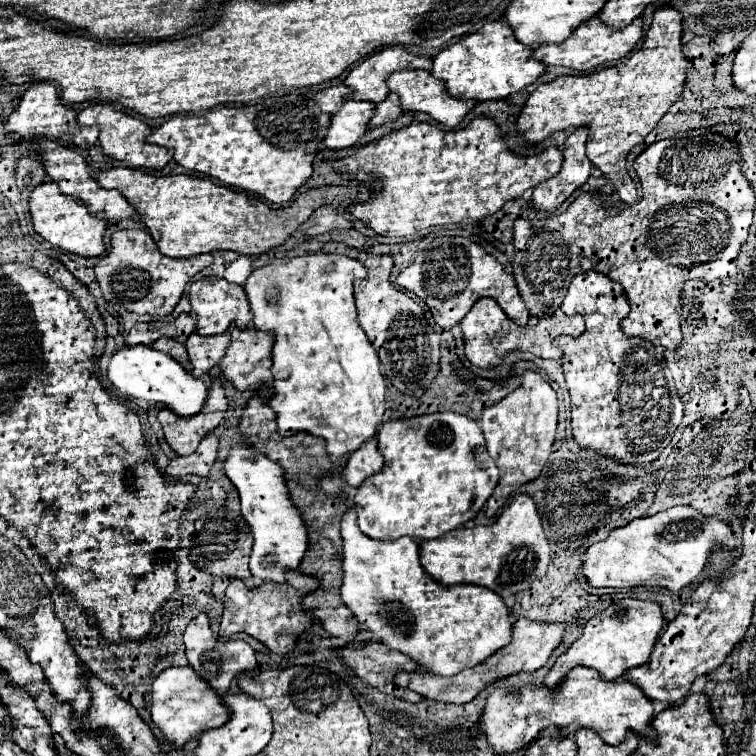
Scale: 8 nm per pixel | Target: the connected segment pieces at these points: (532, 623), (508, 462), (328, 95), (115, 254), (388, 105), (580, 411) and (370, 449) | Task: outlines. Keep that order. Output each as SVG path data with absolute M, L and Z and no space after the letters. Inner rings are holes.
M518 618L518 622L514 624L512 642L506 648L492 654L482 664L468 668L468 670L464 670L464 672L460 672L452 678L436 676L436 674L430 674L430 672L398 672L394 682L402 688L418 692L420 696L424 696L428 700L464 704L464 702L474 700L478 696L478 692L484 690L492 682L498 682L502 678L518 674L518 672L536 672L536 670L544 668L550 654L554 652L554 648L562 642L562 636L564 636L564 624L560 624L560 622L536 622L536 620L530 620L530 618Z
M528 370L520 388L510 392L504 400L490 406L482 414L482 432L486 436L486 450L498 464L502 480L486 502L486 516L492 518L506 504L506 500L516 492L516 486L532 482L540 476L554 444L556 424L558 424L558 398L552 386L542 378L540 372Z
M338 84L338 86L330 86L322 92L316 94L316 102L320 104L320 108L328 114L334 114L340 110L340 104L344 104L344 100L350 96L350 90L348 86L344 84Z
M116 230L110 240L110 252L94 266L102 296L108 302L120 304L134 314L168 316L180 302L184 286L192 276L212 264L212 254L198 254L192 258L168 258L156 248L152 236L144 230Z
M390 92L388 98L376 106L376 114L370 120L370 124L372 124L372 128L376 128L376 126L382 126L382 124L398 120L402 114L404 114L404 110L400 106L400 98L394 92Z
M598 272L578 274L566 292L566 298L562 302L562 312L580 314L586 322L586 332L578 338L560 336L556 338L556 344L564 350L562 364L564 364L568 392L572 398L574 440L580 444L580 448L590 448L604 458L612 458L622 464L636 464L636 458L640 454L648 454L648 428L650 420L654 420L656 406L652 404L652 396L644 394L644 356L640 360L638 340L626 338L620 328L620 320L628 316L628 310L630 310L628 298L618 282Z
M368 440L362 448L352 452L342 466L342 476L350 488L358 488L364 478L382 470L384 456L380 454L376 440Z

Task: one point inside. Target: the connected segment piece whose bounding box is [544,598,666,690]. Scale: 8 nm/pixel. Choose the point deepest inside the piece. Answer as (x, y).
(621, 637)

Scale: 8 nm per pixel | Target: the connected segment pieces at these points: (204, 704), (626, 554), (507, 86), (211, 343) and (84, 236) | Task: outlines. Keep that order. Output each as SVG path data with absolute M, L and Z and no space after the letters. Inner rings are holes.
M170 666L162 670L152 684L152 720L172 742L172 746L182 748L192 736L226 724L228 710L220 704L220 694L212 692L208 682L194 674L192 666Z
M676 506L654 516L632 520L630 524L612 530L602 542L592 544L582 554L582 574L592 588L602 586L660 586L672 592L682 590L704 570L708 556L716 544L734 546L732 528L714 518L696 512L690 506Z
M498 20L442 50L434 58L432 76L444 80L448 92L458 100L498 100L534 84L544 72L546 64L532 58L532 48L516 40L506 20Z
M192 334L186 340L186 350L190 356L190 362L194 366L192 374L196 378L204 376L206 372L210 372L220 358L226 354L230 336L228 334L216 334L216 336L200 336L200 334Z
M44 182L44 184L36 186L30 192L28 206L30 206L34 230L44 240L48 240L52 246L62 248L72 254L80 254L80 256L102 256L104 254L106 222L98 220L96 216L90 216L90 212L86 210L86 204L82 200L60 194L56 182Z

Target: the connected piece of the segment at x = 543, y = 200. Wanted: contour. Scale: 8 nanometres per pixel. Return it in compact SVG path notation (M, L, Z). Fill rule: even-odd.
M576 128L566 138L562 150L564 162L560 172L554 178L538 184L532 192L528 204L534 210L546 210L546 212L558 210L562 202L570 198L588 180L592 164L586 160L586 136L588 136L586 128Z

